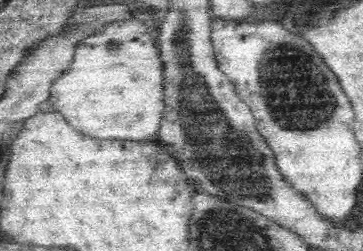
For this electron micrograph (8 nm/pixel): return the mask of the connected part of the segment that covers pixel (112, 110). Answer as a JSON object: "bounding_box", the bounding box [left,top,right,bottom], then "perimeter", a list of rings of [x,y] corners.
{"bounding_box":[50,16,164,141],"perimeter":[[[135,16],[134,19],[120,21],[117,23],[110,24],[104,32],[98,32],[89,36],[78,46],[76,49],[76,54],[74,54],[74,62],[70,64],[70,68],[66,69],[62,76],[56,79],[50,85],[50,104],[56,112],[60,112],[66,122],[80,134],[86,134],[86,136],[92,136],[92,138],[100,138],[100,140],[131,140],[131,141],[156,141],[156,133],[160,124],[160,118],[162,116],[162,110],[164,108],[163,101],[163,88],[162,88],[162,62],[158,60],[158,42],[154,42],[153,36],[151,36],[151,30],[156,29],[161,30],[161,21],[147,21],[144,22],[139,16]]]}

